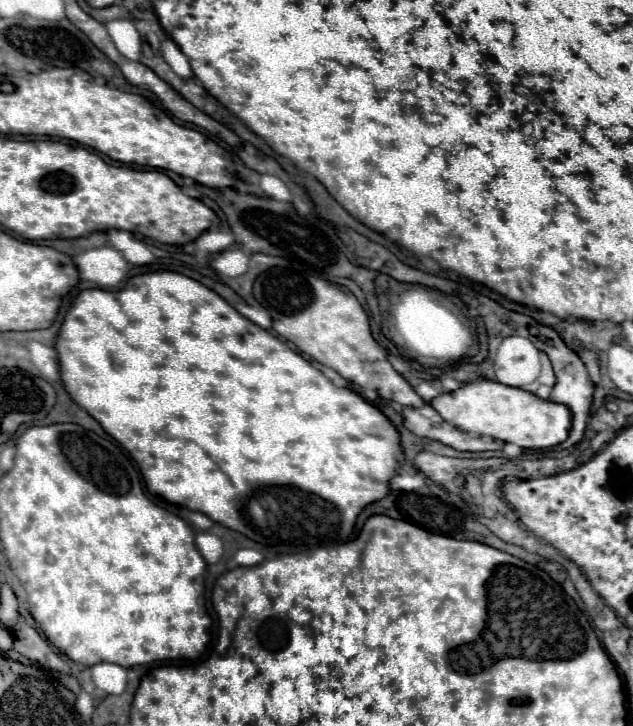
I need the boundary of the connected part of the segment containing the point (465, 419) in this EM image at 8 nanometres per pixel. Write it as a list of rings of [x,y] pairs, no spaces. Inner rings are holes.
[[[488,378],[464,384],[454,392],[434,398],[430,404],[440,412],[446,422],[468,434],[492,436],[504,442],[512,442],[524,450],[542,450],[556,446],[568,438],[568,430],[572,428],[572,412],[568,410],[568,406],[542,400],[532,392],[504,386]]]

